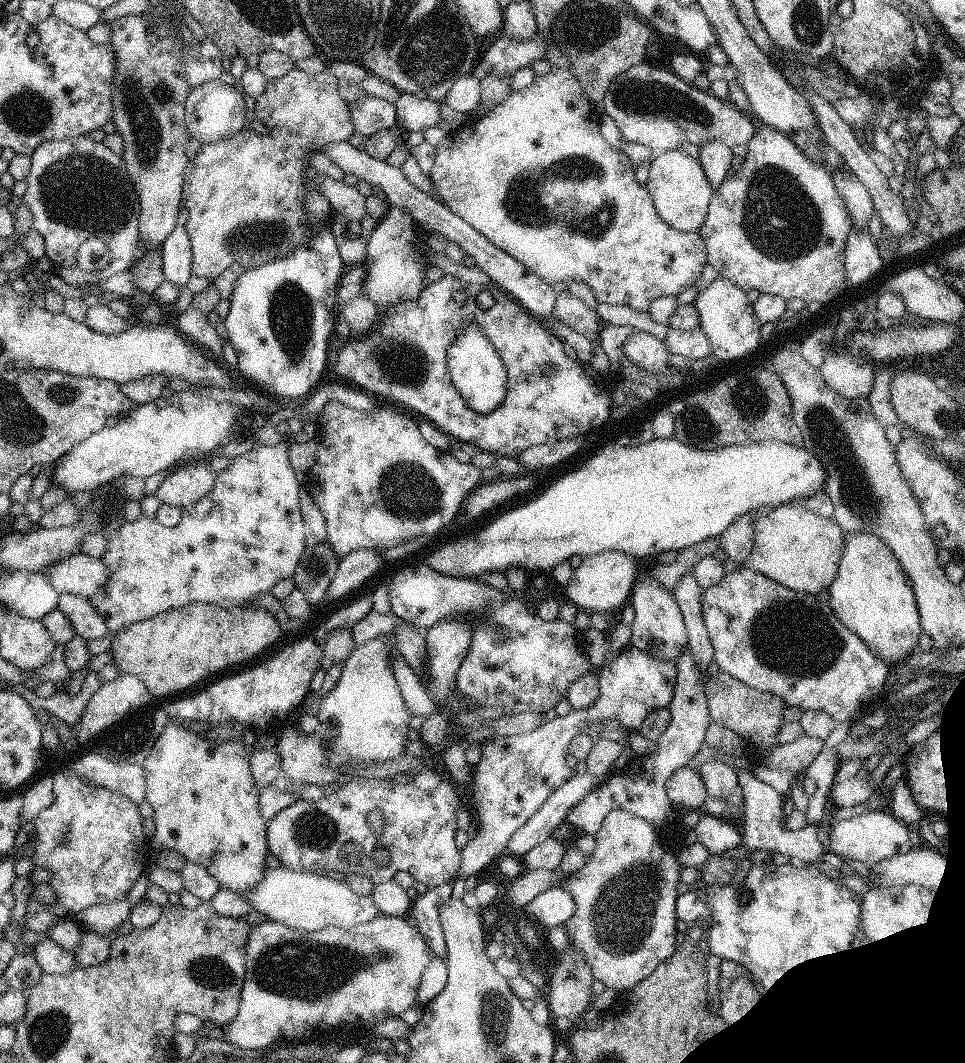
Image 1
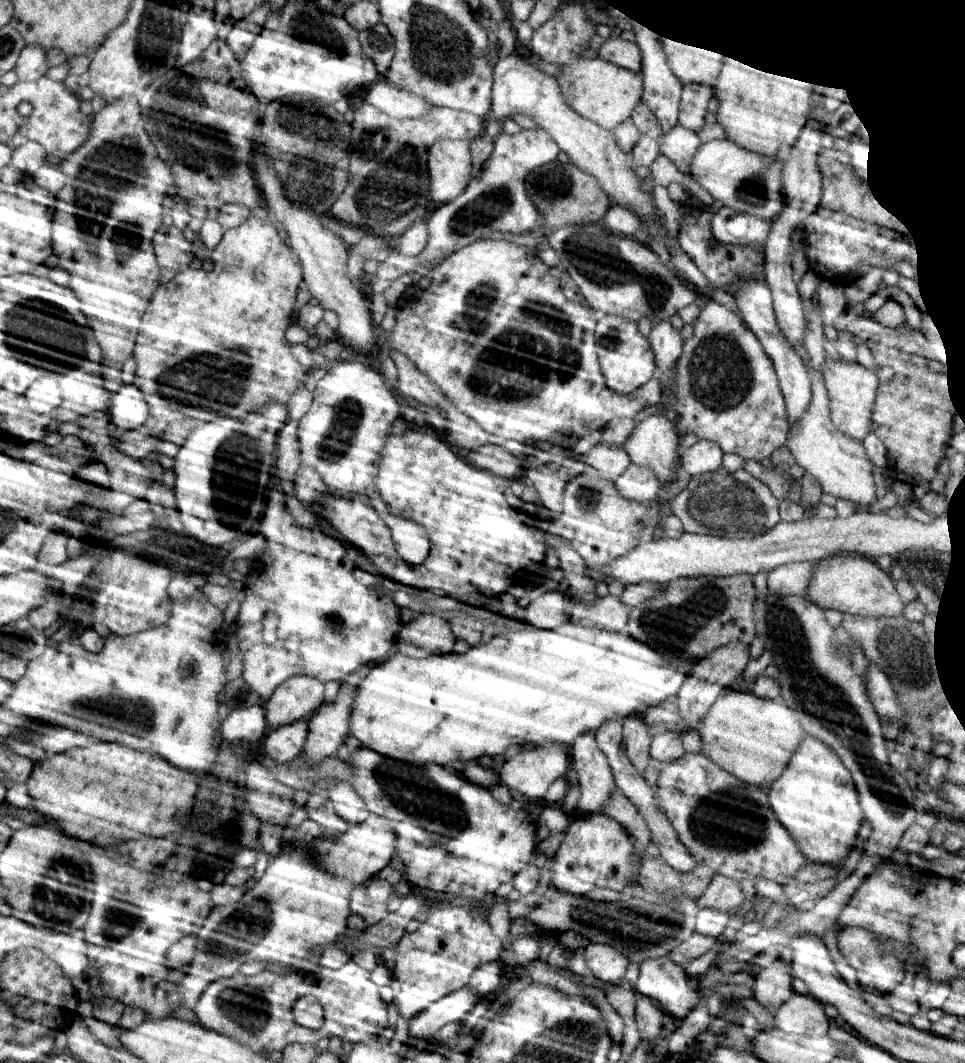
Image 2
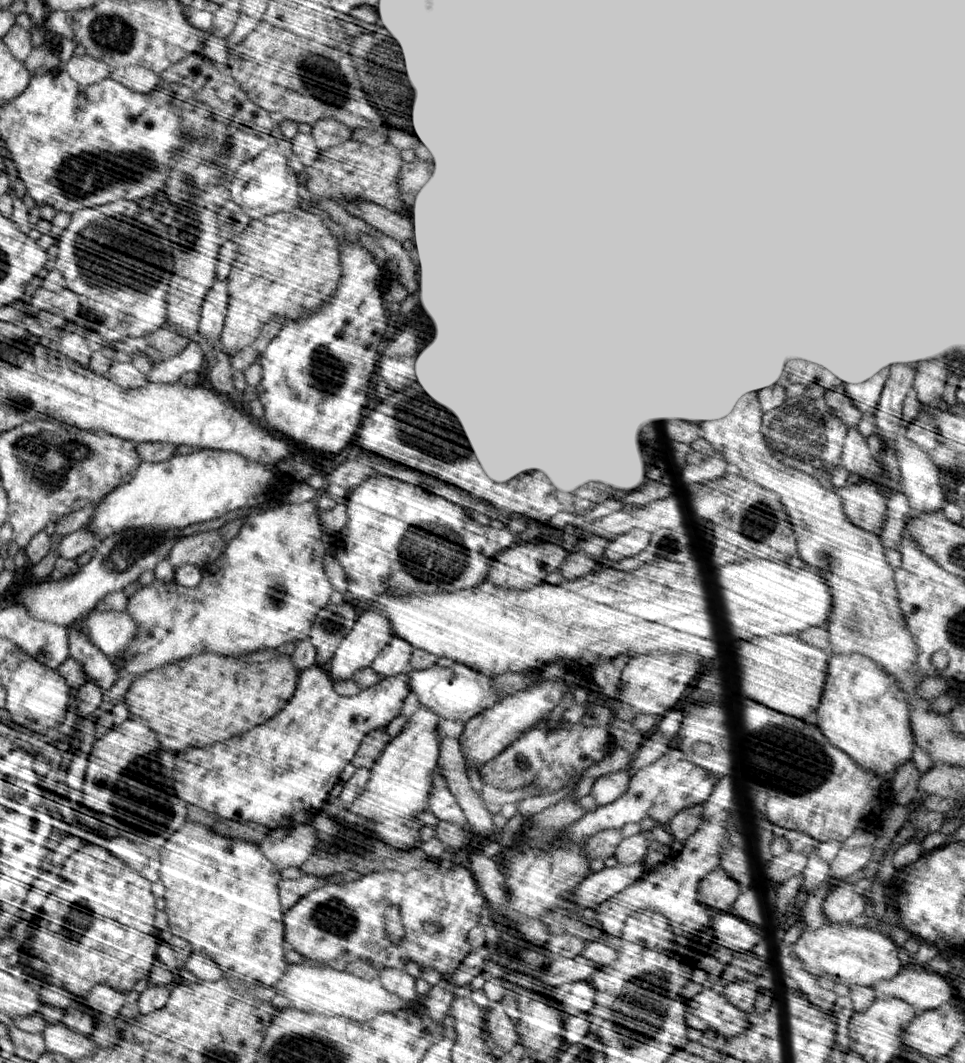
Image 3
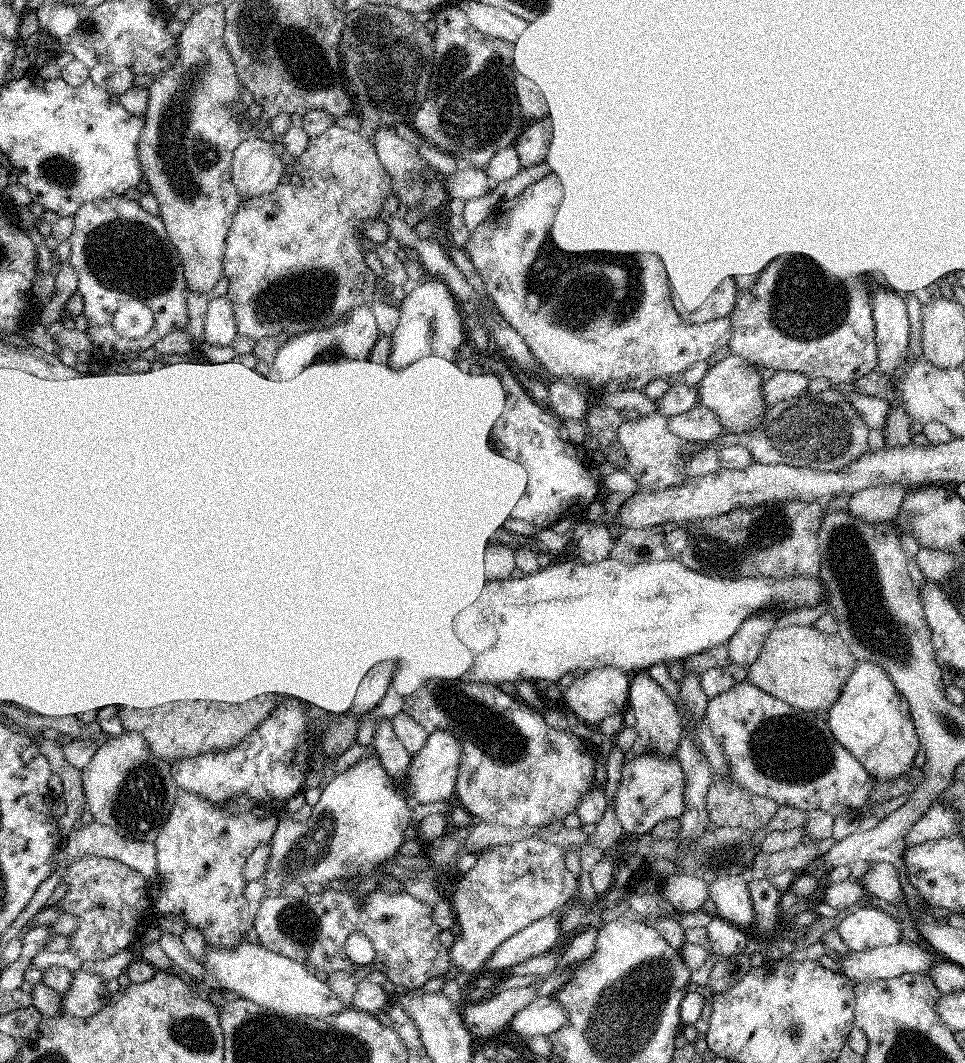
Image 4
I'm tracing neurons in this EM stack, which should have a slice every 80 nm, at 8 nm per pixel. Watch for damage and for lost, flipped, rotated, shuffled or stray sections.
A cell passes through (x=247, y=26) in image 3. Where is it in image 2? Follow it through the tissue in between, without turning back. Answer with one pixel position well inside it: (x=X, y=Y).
(x=199, y=32)

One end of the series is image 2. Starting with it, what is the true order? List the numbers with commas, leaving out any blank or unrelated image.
2, 4, 1, 3

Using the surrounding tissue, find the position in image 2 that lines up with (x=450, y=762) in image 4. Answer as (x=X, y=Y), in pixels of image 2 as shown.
(x=391, y=835)

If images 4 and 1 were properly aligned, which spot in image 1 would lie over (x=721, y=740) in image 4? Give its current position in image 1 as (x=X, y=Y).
(x=721, y=628)

